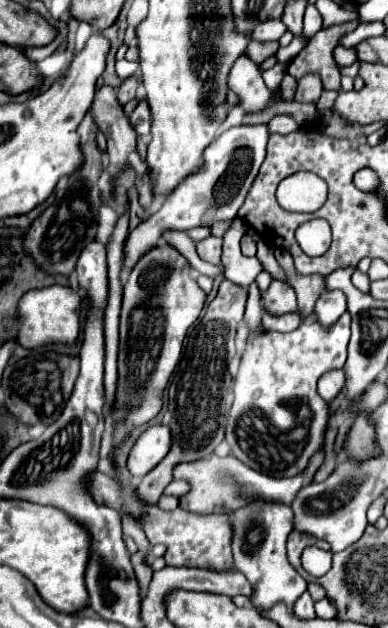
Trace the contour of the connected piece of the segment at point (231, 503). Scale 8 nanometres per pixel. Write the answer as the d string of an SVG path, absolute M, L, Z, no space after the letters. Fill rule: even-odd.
M324 450L318 452L316 456L312 456L308 468L300 476L294 476L294 478L262 476L260 472L248 468L246 464L242 464L240 460L230 458L230 456L228 458L212 456L210 460L178 464L174 468L174 478L184 478L184 480L188 480L192 484L192 490L186 496L180 496L180 508L184 508L188 512L196 512L196 514L212 514L212 512L216 512L218 506L224 506L228 510L236 510L236 508L244 506L246 502L250 502L254 498L292 504L296 492L312 482L314 474L316 474L316 470L320 468L322 462L324 462Z

